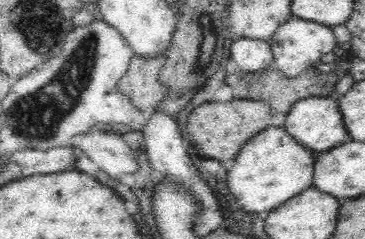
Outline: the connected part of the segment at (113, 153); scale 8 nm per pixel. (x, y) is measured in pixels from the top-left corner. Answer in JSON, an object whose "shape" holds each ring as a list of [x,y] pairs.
{"shape":[[[97,126],[70,138],[72,146],[79,146],[91,160],[111,178],[121,174],[135,174],[139,170],[138,152],[131,149],[117,132],[101,131]]]}

